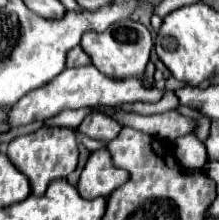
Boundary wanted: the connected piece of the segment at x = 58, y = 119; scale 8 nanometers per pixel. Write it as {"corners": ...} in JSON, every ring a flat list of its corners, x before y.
{"corners":[[84,107,84,109,76,109,76,111,64,111,64,113,58,113,56,117,48,119,46,125,58,125,58,127,68,127,68,129,78,129,78,125,82,123,82,119,86,115,90,115,92,111,96,111,96,109]]}

